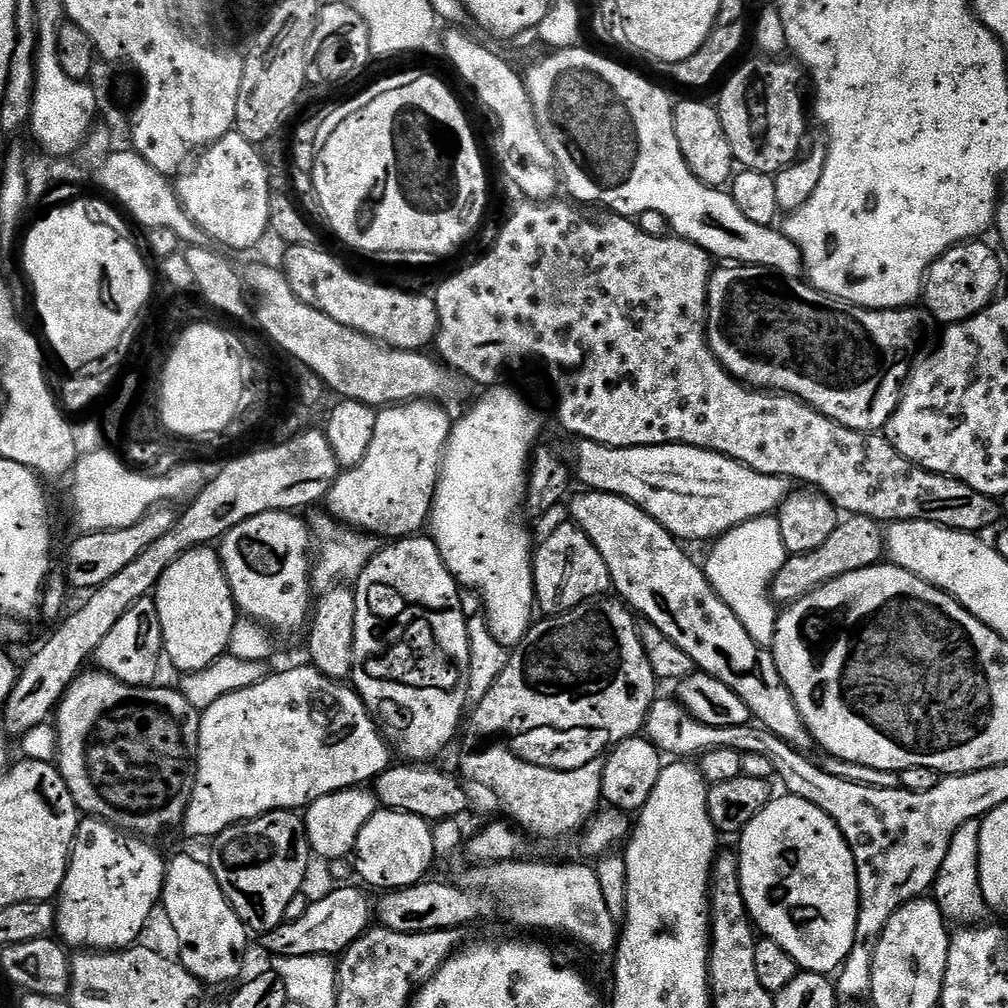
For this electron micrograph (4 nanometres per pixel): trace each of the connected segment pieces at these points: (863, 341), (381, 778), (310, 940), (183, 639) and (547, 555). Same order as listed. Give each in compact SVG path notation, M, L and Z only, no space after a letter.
M756 264L720 266L713 271L712 279L708 284L708 342L724 369L745 385L757 390L771 390L776 394L796 396L817 412L821 412L822 415L837 420L842 426L859 432L879 433L898 406L900 393L910 375L910 365L913 363L912 355L915 354L916 347L920 344L920 316L915 312L916 310L912 306L903 310L899 308L879 310L858 308L854 304L847 304L844 300L837 300L834 296L827 296L825 292L819 292L817 288L809 286L803 279L789 280L781 276L779 272L769 268L760 268Z
M396 762L376 777L374 791L381 809L414 814L429 822L463 817L463 812L471 804L480 812L488 812L492 807L497 807L496 795L489 788L485 788L483 784L472 784L469 787L467 783L459 779L456 781L455 778L451 771L445 771L440 766L425 766L420 762Z
M336 886L333 892L325 894L321 900L313 899L308 905L306 914L302 914L302 918L285 922L278 925L274 930L263 933L262 940L264 940L264 948L268 952L272 952L273 957L278 956L330 956L333 958L339 957L341 954L347 952L348 947L359 936L364 935L368 931L370 925L374 920L374 904L368 901L369 893L363 887L360 888L346 888L350 886Z
M215 547L192 548L166 574L160 576L154 589L158 606L158 622L164 639L164 656L172 659L177 673L187 674L208 668L228 652L230 634L238 619L232 587L220 565L220 553Z
M575 523L563 524L557 532L543 537L534 552L532 562L536 602L545 617L558 616L569 612L580 604L603 597L613 591L610 570L590 542L585 532L581 532Z

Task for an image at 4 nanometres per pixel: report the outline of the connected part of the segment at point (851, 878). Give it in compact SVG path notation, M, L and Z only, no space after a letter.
M780 794L739 833L738 840L742 898L753 925L767 939L778 942L778 946L794 958L797 969L835 973L850 954L850 946L854 946L854 930L860 909L856 863L838 826L818 806L797 796Z

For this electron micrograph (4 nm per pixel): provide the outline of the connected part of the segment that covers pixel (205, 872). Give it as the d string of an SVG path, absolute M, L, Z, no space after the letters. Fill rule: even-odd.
M176 856L167 861L162 912L163 908L180 943L178 959L186 971L208 986L241 979L240 967L248 952L250 929L232 909L226 894L222 894L222 886L218 886L211 867L205 861L203 864L192 856Z

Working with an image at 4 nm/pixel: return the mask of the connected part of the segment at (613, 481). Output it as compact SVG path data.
M577 439L575 443L574 476L584 483L585 489L593 492L609 492L634 502L681 542L715 541L742 522L779 513L790 495L788 489L790 484L785 477L767 476L746 466L740 460L732 460L721 452L711 452L708 448L695 448L689 444L651 444L641 448L612 448L609 444L582 439Z

